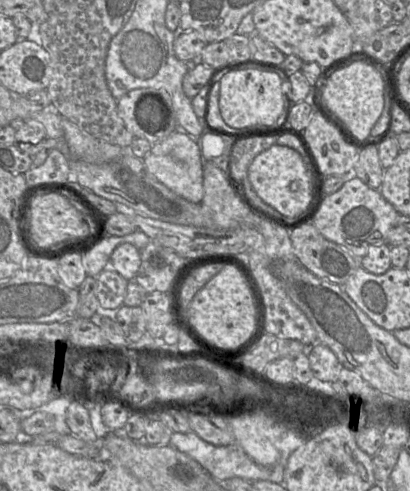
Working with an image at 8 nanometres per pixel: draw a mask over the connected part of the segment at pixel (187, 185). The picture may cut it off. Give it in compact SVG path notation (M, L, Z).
M174 131L154 143L143 159L148 172L177 195L193 203L201 203L204 196L203 158L198 140L187 133Z

